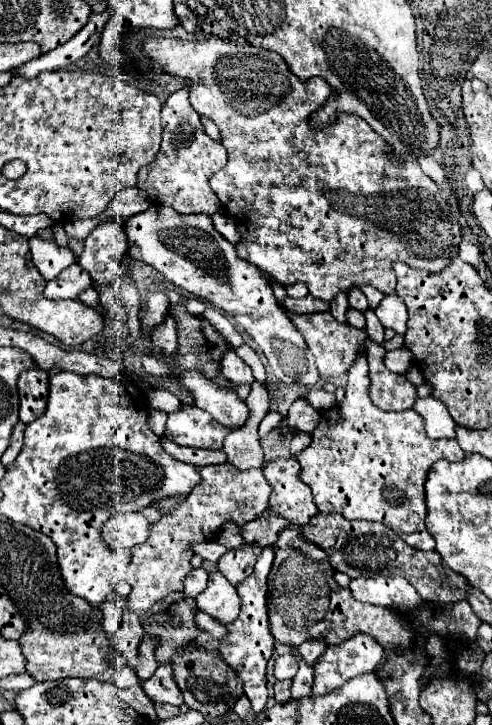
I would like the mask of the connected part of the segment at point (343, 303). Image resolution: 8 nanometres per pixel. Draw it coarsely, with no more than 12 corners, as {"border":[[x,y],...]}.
{"border":[[342,290],[330,302],[330,314],[348,322],[348,292]]}

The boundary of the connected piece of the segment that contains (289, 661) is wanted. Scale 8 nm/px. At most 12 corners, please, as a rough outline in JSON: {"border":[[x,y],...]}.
{"border":[[292,652],[276,658],[276,680],[294,678],[298,660]]}

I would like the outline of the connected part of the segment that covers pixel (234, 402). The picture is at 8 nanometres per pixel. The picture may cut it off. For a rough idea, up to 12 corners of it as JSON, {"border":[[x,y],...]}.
{"border":[[180,372],[198,408],[228,428],[248,420],[236,392],[220,390],[200,372]]}

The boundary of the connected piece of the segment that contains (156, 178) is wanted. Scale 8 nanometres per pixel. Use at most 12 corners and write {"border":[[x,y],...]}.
{"border":[[188,86],[162,104],[148,200],[180,214],[220,210],[208,180],[226,148],[206,136]]}

